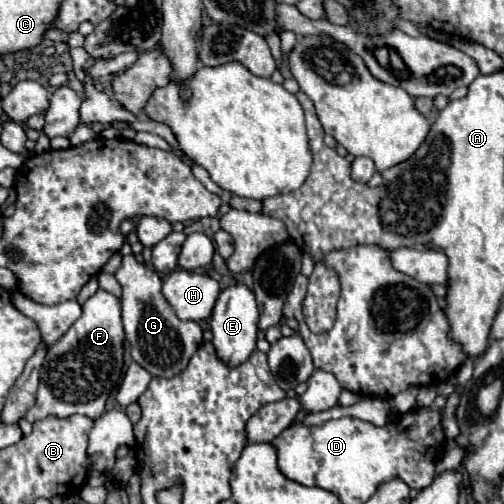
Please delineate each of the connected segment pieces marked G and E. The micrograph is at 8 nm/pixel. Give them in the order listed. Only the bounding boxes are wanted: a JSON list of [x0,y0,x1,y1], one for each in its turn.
[[116,255,202,377],[210,285,258,367]]

